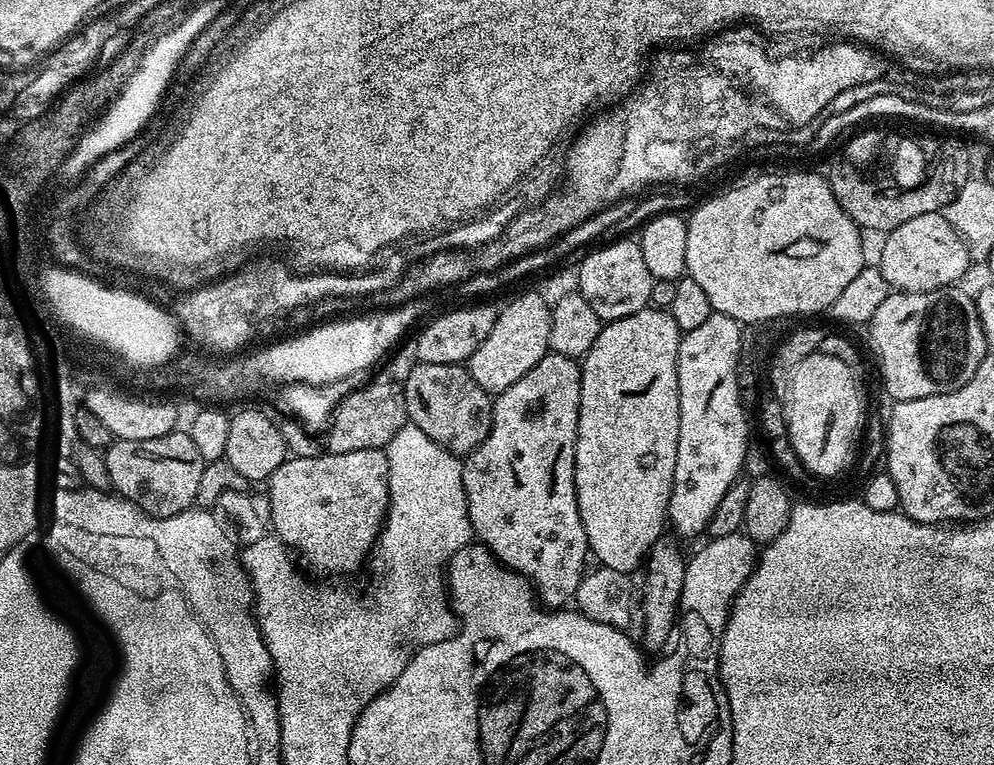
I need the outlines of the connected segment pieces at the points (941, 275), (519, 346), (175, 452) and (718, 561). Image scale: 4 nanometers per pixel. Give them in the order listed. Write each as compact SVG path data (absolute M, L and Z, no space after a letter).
M940 212L918 214L918 218L910 218L910 222L902 222L902 226L887 233L883 240L878 266L889 289L898 292L929 292L955 285L973 263L967 242Z
M524 292L521 296L514 297L505 308L501 307L497 311L494 330L486 334L486 342L482 342L482 346L478 346L478 350L474 350L474 354L466 362L468 371L490 394L505 392L510 386L514 386L514 382L518 382L518 378L522 378L522 374L530 374L530 370L534 370L534 366L538 366L538 362L549 355L551 322L552 304L544 301L538 293Z
M177 430L162 438L115 439L102 459L110 470L115 491L157 517L176 516L193 507L200 487L206 484L203 478L206 461L188 430Z
M743 531L734 534L720 535L706 540L706 544L691 558L687 559L684 582L680 594L678 609L678 632L680 640L692 644L692 652L697 656L708 656L708 644L723 635L728 618L731 616L732 603L741 590L741 586L749 579L758 559L758 546Z

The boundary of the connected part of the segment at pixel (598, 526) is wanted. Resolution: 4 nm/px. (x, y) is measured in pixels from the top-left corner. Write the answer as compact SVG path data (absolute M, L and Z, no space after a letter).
M649 306L649 307L647 307L647 308L643 308L643 309L642 309L642 310L638 310L638 311L637 311L637 312L635 312L635 313L634 313L634 314L630 314L630 315L629 315L629 316L627 316L627 317L626 317L626 318L618 318L618 319L617 319L617 320L609 320L609 321L607 321L607 323L605 323L605 324L604 324L604 325L603 325L603 327L601 327L601 330L600 330L600 333L599 333L599 334L598 334L598 338L594 338L594 346L590 346L590 350L589 350L589 351L588 351L588 352L587 352L587 354L586 354L586 355L584 355L584 357L583 357L583 358L582 358L582 363L581 363L581 364L580 364L580 414L579 414L579 416L578 416L578 438L577 438L577 439L576 439L576 457L575 457L575 458L574 458L574 482L575 482L575 483L576 483L576 497L577 497L577 498L578 498L578 510L579 510L579 511L580 511L580 517L581 517L581 518L582 518L582 526L583 526L583 527L584 527L584 529L585 529L585 530L586 530L586 538L587 538L587 539L588 539L588 547L589 547L589 549L590 549L590 552L591 552L591 555L592 555L592 556L593 556L593 557L595 557L595 559L596 559L596 556L597 556L597 558L598 558L598 559L600 559L600 560L597 560L597 561L599 561L599 563L600 563L600 564L601 564L601 565L603 565L603 567L605 567L605 568L609 568L609 569L610 569L610 570L618 570L618 571L619 571L619 572L627 572L627 573L629 573L629 574L632 574L632 573L635 573L635 572L634 572L634 570L635 570L635 568L636 568L636 567L638 567L638 569L639 569L639 568L640 568L640 567L641 567L641 565L643 565L643 564L644 564L644 563L645 563L645 560L646 560L646 557L647 557L647 555L648 555L648 552L649 552L649 551L650 551L650 550L651 550L651 548L652 548L652 547L653 547L653 546L654 546L654 544L655 544L655 542L656 542L656 540L658 540L658 539L660 539L660 537L663 537L663 536L664 536L664 535L665 535L665 532L666 532L666 525L667 525L667 524L668 524L668 507L669 507L669 506L670 506L670 494L671 494L671 493L672 493L672 483L673 483L673 482L674 482L674 462L675 462L675 461L676 461L676 459L677 459L677 458L678 458L678 422L679 422L679 421L680 421L680 399L679 399L679 398L678 398L678 350L679 350L679 349L680 349L680 337L681 337L681 335L682 335L682 333L681 333L681 330L680 330L680 327L679 327L679 326L677 326L677 325L676 325L676 323L675 323L675 322L674 322L674 318L673 318L673 317L672 317L672 313L671 313L671 311L668 311L668 310L665 310L665 309L663 309L663 308L658 308L658 307L655 307L655 306Z

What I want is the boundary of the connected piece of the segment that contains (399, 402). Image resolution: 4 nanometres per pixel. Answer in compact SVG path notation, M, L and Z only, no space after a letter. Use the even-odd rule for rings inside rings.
M381 378L361 383L352 390L338 405L331 419L330 431L327 433L329 452L349 452L350 450L387 449L388 443L409 423L408 406L404 401L403 383Z

